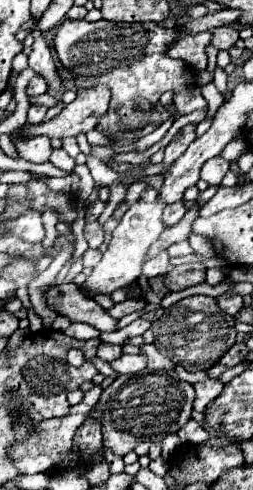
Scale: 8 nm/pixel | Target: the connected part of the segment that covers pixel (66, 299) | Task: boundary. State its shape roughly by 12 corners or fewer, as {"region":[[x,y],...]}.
{"region":[[73,275],[47,291],[49,307],[99,331],[117,331],[119,321],[83,297]]}

